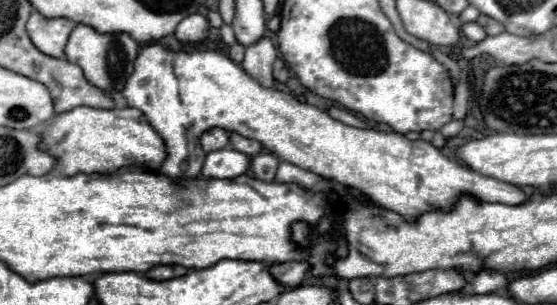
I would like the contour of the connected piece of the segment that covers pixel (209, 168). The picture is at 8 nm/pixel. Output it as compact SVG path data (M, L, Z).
M230 147L212 151L206 155L204 167L202 167L202 179L226 179L226 177L240 177L248 169L248 155L234 151Z

